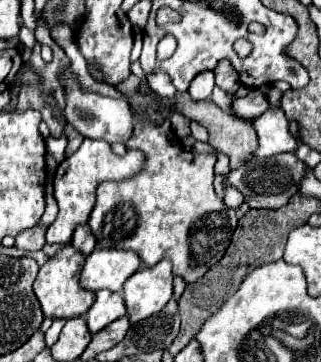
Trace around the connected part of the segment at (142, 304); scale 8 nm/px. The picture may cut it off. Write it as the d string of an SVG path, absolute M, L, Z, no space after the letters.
M159 261L153 267L141 267L123 285L123 299L131 323L155 315L173 295L171 261Z

